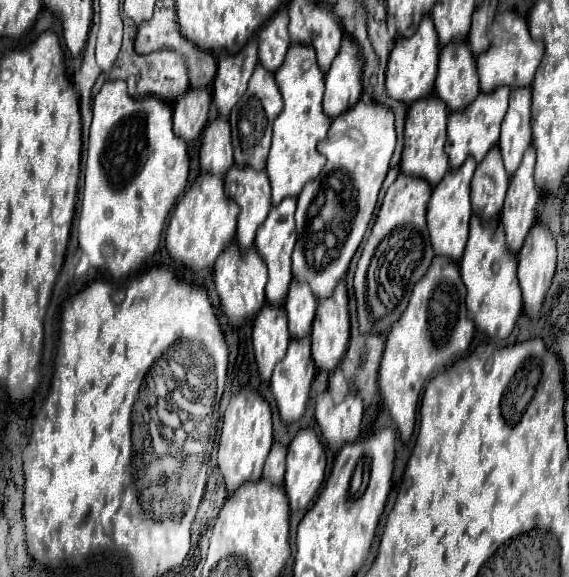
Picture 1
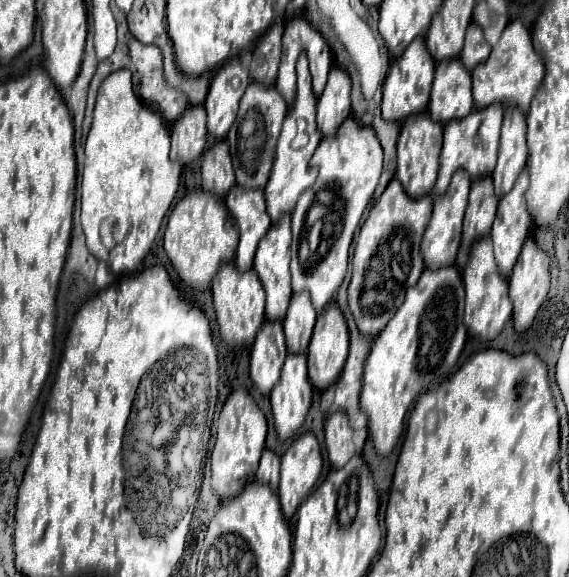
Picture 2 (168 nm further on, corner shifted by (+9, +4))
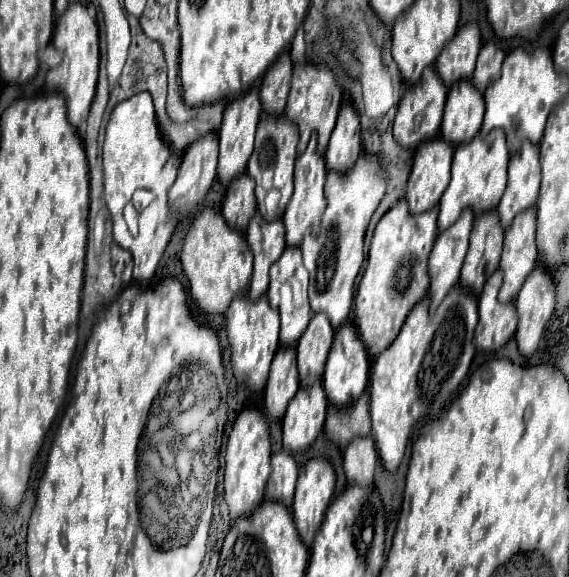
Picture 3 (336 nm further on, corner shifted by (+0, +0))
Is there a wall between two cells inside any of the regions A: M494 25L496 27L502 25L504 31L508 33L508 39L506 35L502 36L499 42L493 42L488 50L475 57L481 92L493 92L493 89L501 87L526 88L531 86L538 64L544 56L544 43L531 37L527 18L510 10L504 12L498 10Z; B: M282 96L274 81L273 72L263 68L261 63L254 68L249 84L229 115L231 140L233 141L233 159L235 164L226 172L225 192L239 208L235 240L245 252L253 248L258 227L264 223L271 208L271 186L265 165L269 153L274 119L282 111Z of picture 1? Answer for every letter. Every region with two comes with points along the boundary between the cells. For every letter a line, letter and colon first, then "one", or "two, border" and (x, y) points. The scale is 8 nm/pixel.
A: one
B: two, border (235, 164), (249, 165), (256, 169), (264, 170)

